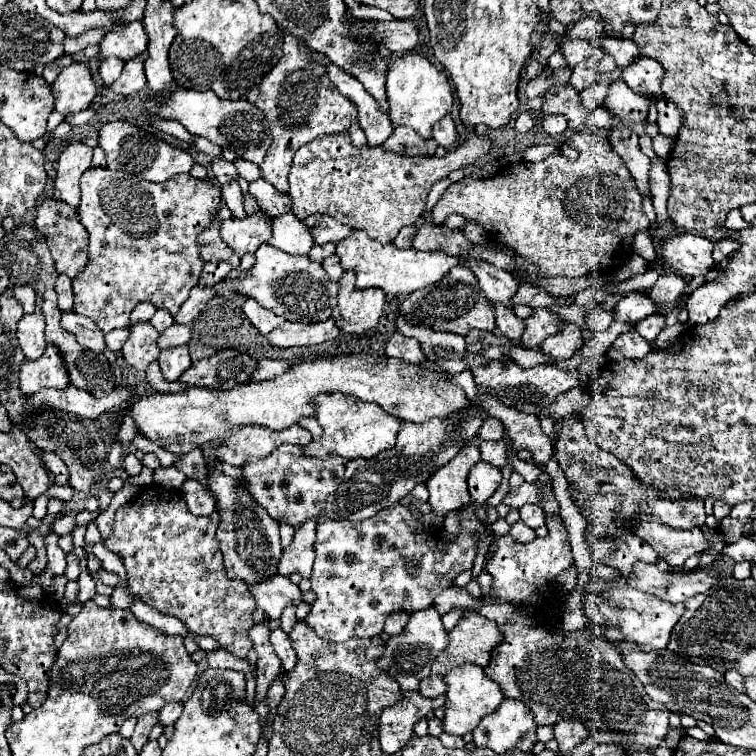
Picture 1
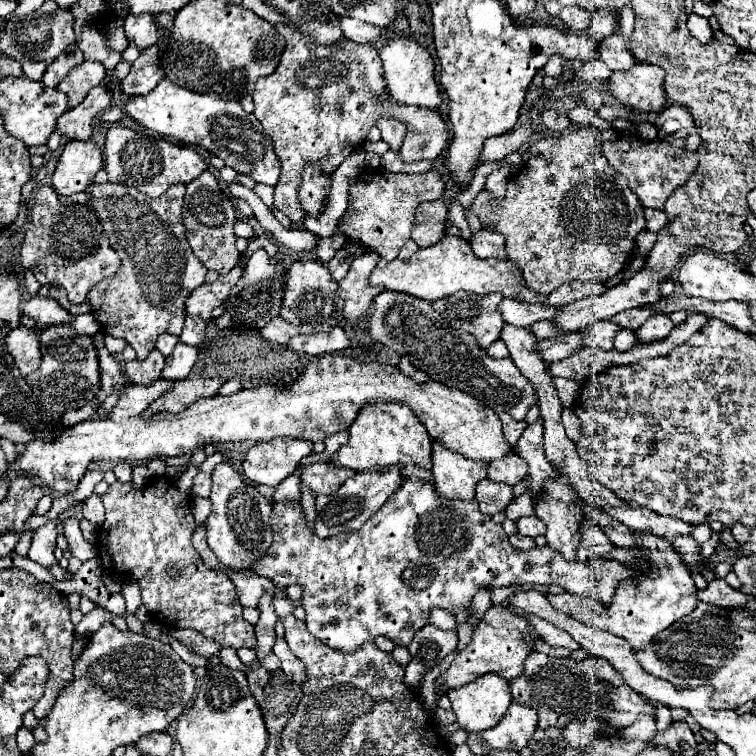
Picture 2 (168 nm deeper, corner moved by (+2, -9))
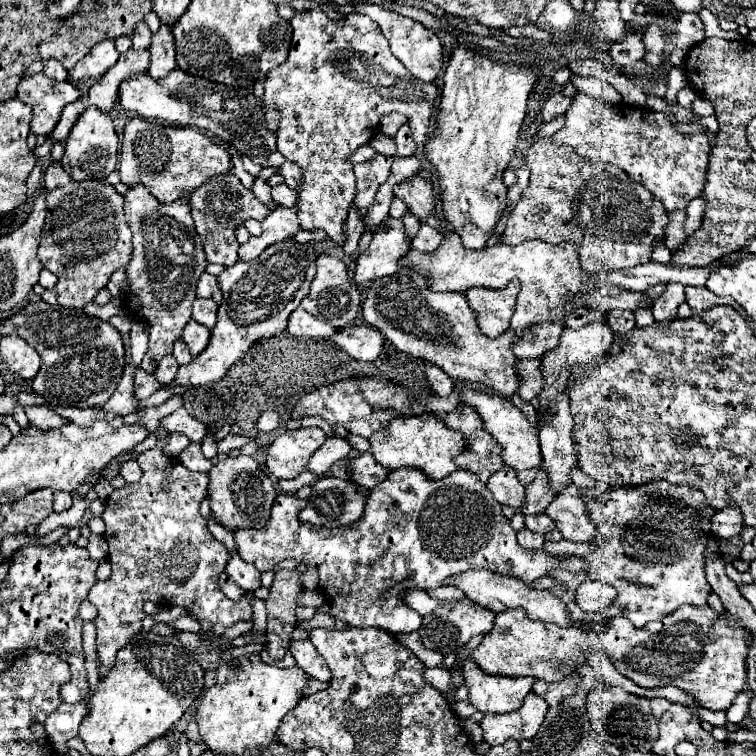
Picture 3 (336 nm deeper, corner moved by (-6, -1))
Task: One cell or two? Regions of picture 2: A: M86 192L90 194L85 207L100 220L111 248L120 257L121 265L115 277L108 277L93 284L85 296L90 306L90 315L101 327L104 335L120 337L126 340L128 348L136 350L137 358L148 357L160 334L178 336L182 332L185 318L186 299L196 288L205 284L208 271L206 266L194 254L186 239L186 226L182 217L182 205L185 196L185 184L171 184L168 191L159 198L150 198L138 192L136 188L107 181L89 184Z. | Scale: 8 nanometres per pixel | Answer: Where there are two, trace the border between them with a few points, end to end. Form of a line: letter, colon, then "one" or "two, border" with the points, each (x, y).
A: one

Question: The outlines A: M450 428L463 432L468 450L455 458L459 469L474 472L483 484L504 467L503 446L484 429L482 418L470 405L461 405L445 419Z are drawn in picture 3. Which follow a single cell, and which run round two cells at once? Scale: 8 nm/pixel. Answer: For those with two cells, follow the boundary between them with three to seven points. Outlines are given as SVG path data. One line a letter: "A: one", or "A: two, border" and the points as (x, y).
A: one

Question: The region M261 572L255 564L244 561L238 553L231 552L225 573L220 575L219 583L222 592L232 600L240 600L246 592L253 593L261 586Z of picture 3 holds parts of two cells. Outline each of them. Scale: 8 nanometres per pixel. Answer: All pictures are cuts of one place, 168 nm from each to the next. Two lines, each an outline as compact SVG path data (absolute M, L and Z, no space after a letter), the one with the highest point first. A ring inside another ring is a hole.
M231 552L225 574L230 581L246 592L253 593L256 588L261 586L261 572L258 571L255 564L244 561L238 553Z
M225 573L220 575L219 583L222 592L232 600L240 600L246 595L246 591L238 587L236 583L233 583L233 581L230 581Z

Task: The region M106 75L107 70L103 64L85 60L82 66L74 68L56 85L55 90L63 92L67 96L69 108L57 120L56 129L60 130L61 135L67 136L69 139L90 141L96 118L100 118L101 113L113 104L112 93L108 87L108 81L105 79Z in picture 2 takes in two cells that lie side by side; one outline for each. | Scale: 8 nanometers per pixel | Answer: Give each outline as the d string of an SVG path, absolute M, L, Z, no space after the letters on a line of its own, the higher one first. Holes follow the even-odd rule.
M85 60L82 66L74 68L56 85L55 90L67 96L68 108L76 108L98 86L107 75L107 70L100 62Z
M105 79L92 88L91 92L88 92L81 104L78 104L76 108L69 108L65 114L60 116L56 129L69 139L90 141L96 118L100 118L101 113L113 104L111 94L108 81Z

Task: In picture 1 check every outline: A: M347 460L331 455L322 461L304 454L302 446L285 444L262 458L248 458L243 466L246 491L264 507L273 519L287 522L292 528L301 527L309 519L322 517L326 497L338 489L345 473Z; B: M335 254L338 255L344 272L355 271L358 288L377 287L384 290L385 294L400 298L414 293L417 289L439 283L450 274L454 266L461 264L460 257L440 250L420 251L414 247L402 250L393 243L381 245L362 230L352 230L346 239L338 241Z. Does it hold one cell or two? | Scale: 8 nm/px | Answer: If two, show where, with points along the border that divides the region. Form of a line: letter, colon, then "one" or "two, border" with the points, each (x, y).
A: one
B: one

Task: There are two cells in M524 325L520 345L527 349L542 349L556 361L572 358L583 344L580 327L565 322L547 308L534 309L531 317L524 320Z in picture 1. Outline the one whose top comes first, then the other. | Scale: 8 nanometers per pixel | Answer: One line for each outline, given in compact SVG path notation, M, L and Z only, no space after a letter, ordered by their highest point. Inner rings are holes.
M547 308L534 309L531 317L524 320L525 330L520 345L537 350L545 339L560 332L563 324L564 319L557 313Z
M565 322L560 332L552 335L542 342L539 349L551 355L556 361L572 358L583 344L582 331L578 325Z

